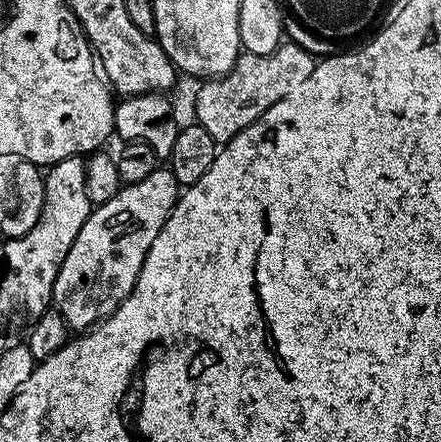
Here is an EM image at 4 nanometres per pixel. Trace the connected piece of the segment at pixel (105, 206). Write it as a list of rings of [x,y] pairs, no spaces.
[[[158,168],[144,180],[122,185],[117,194],[92,211],[79,230],[79,236],[75,236],[75,244],[71,244],[71,252],[67,252],[67,260],[63,260],[53,285],[52,305],[61,314],[70,331],[92,330],[98,322],[111,317],[123,300],[127,300],[135,288],[135,280],[139,280],[143,260],[147,260],[147,252],[151,244],[155,244],[178,197],[179,185],[175,175],[169,168]]]

